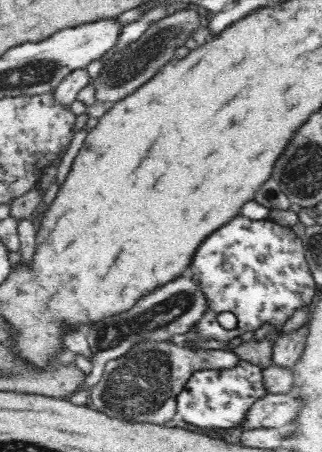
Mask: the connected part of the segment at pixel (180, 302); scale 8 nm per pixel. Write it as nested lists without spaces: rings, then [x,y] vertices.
[[[185,274],[175,281],[156,289],[140,301],[114,317],[106,317],[100,323],[87,328],[86,337],[92,348],[92,371],[85,377],[84,385],[90,389],[100,381],[106,363],[124,355],[138,340],[167,340],[176,334],[188,333],[196,328],[198,321],[206,315],[210,300],[203,291],[203,284],[192,276]]]

